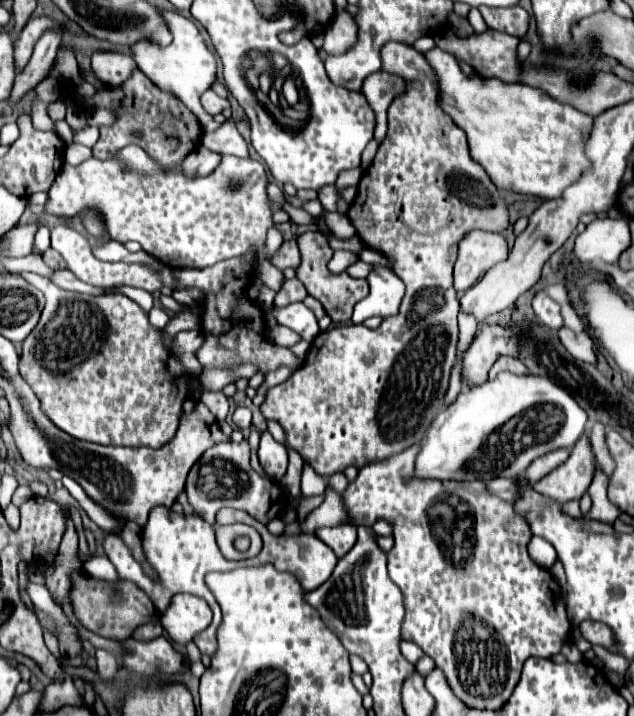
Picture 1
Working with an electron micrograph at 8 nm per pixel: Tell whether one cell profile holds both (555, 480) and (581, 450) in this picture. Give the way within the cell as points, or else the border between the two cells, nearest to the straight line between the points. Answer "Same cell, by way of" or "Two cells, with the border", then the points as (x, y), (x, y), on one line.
Same cell, by way of (568, 482)

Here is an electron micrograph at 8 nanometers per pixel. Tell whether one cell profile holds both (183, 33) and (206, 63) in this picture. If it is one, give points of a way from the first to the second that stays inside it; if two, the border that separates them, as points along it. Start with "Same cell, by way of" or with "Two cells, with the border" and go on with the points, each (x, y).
Same cell, by way of (196, 48)

